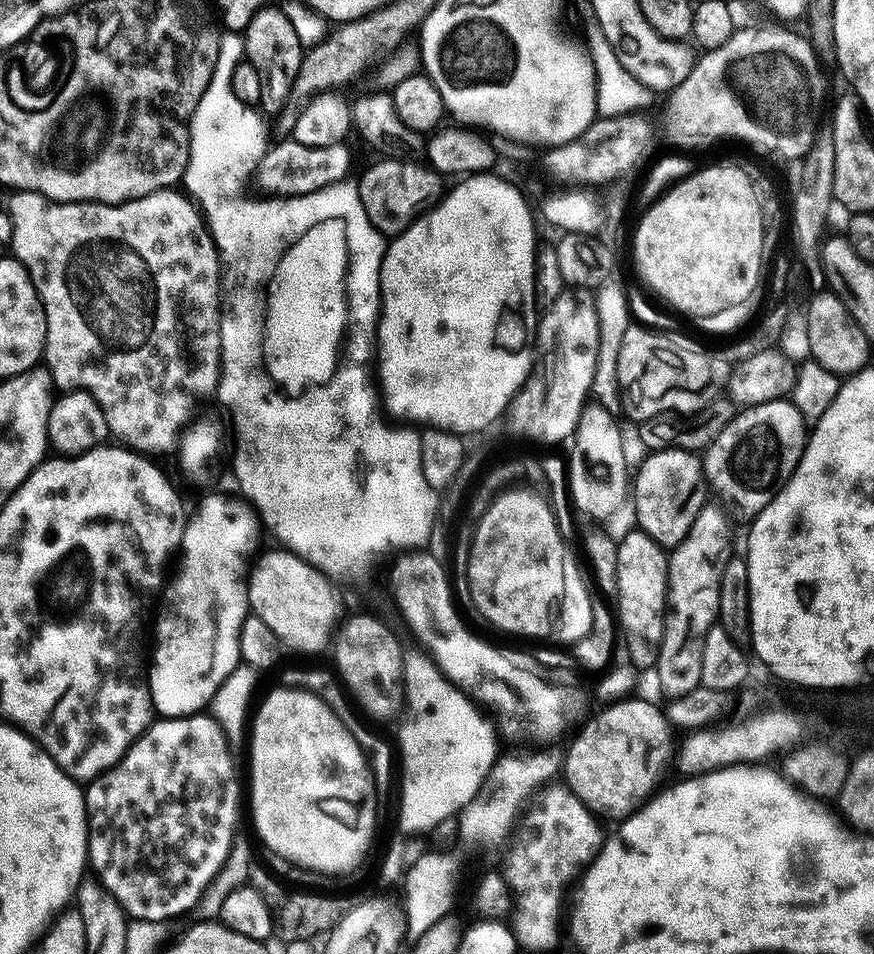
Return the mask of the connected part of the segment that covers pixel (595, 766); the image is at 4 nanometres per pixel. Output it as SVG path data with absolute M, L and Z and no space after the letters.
M620 698L612 704L604 713L601 714L597 720L592 720L580 733L576 736L576 741L568 748L568 757L565 755L562 760L562 777L563 783L567 788L574 793L580 801L587 806L597 817L605 818L609 816L610 819L616 820L615 822L623 821L625 818L632 815L637 811L657 791L658 785L656 783L660 780L660 775L668 768L668 763L673 763L674 760L674 744L672 748L672 732L674 733L673 725L668 723L668 718L663 707L660 708L656 704L651 704L648 700L632 700L633 698Z

